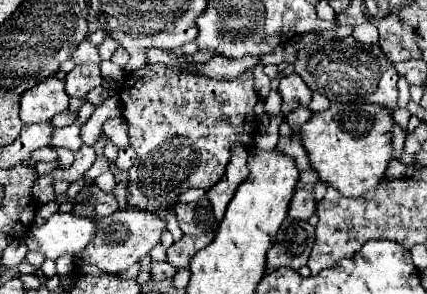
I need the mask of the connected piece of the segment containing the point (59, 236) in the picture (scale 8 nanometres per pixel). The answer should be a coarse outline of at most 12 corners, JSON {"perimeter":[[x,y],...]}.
{"perimeter":[[55,211],[25,243],[49,259],[77,255],[97,219]]}

